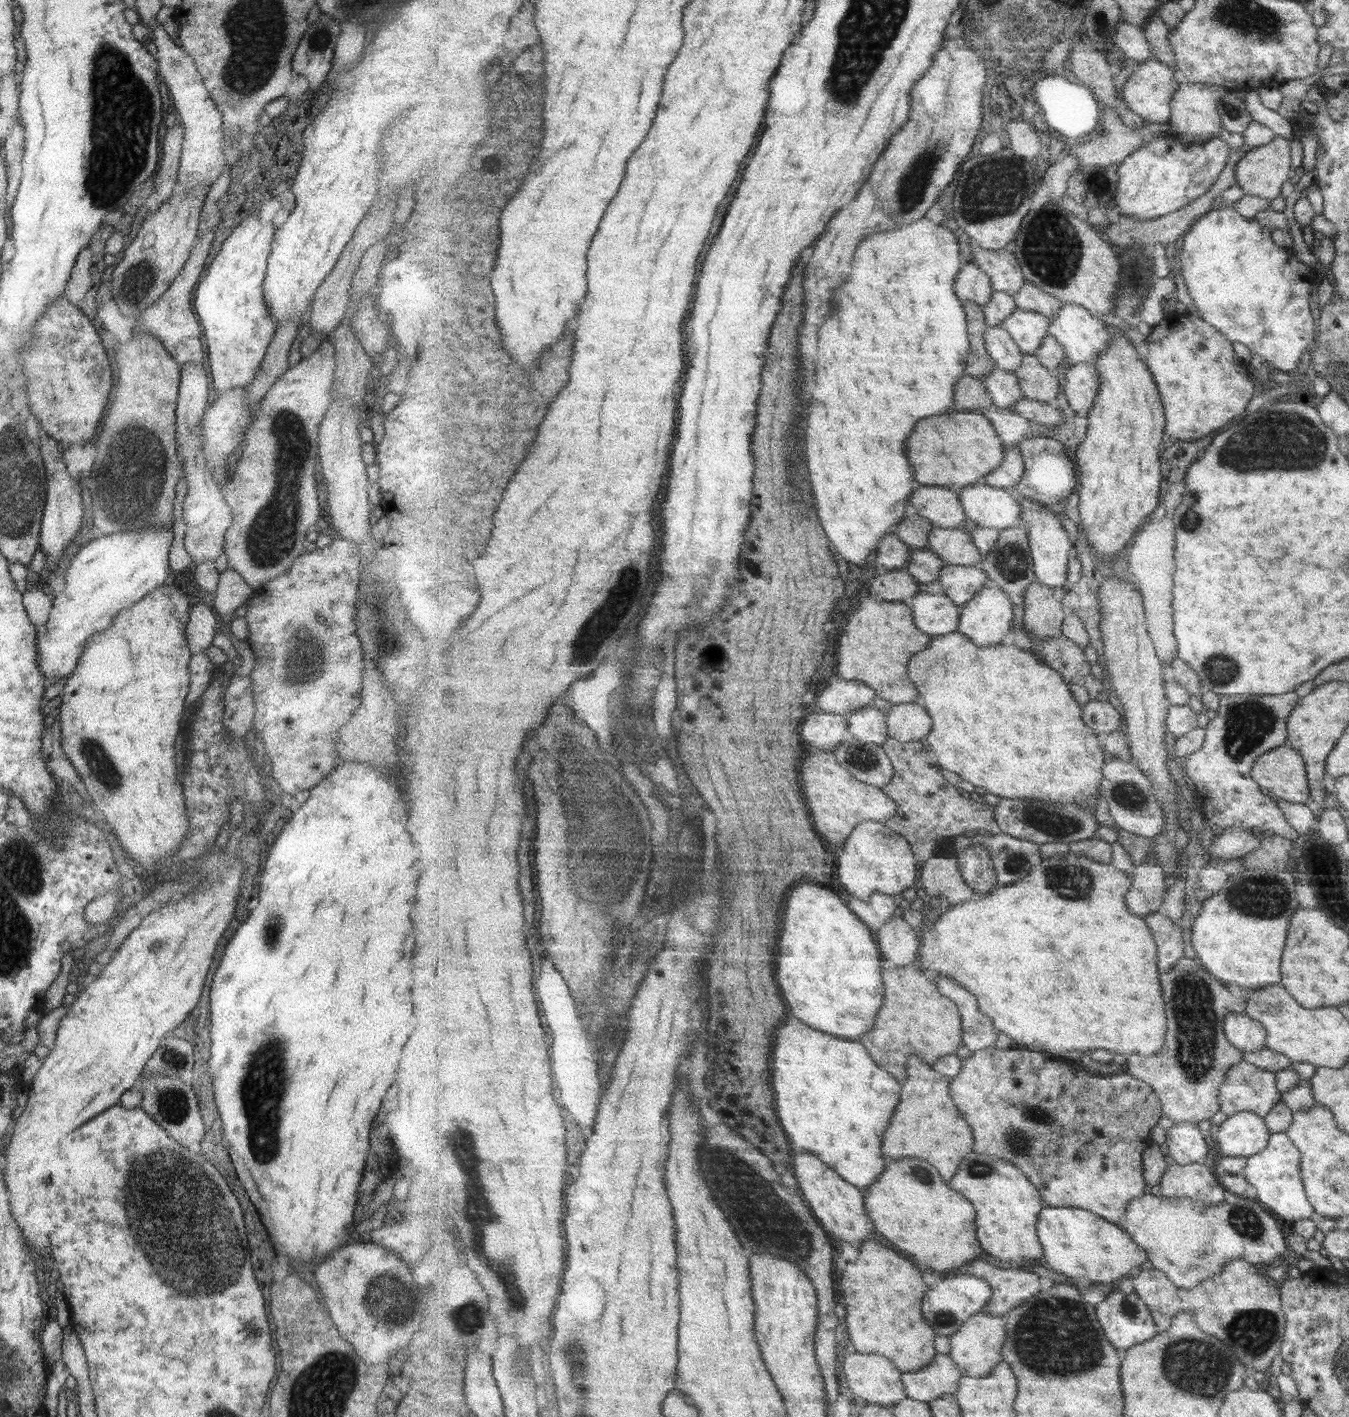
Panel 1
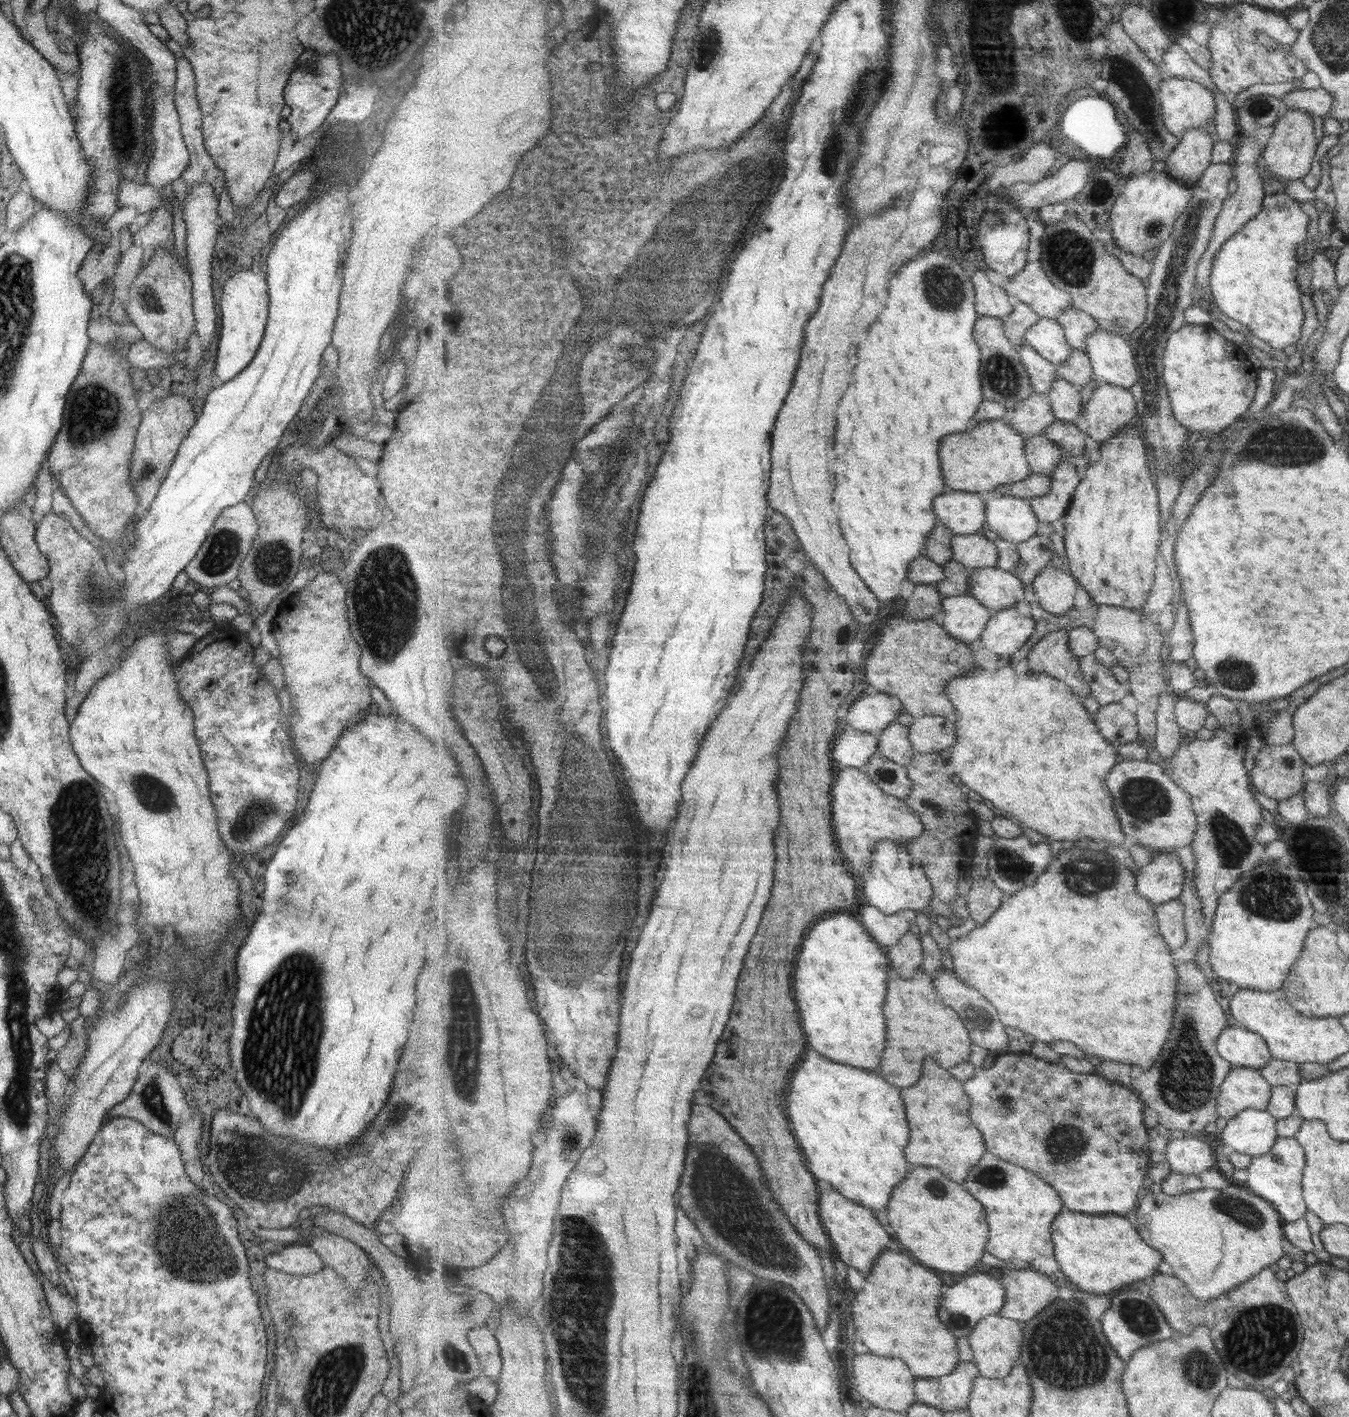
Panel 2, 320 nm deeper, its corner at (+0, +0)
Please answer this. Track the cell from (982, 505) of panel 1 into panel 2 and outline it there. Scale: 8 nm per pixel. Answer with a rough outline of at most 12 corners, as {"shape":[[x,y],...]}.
{"shape":[[1028,499],[986,503],[987,528],[1016,545],[1042,524]]}

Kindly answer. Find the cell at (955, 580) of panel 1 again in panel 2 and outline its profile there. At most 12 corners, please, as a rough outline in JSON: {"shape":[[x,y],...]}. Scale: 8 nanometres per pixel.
{"shape":[[998,566],[971,569],[968,594],[991,615],[1016,607],[1028,591]]}

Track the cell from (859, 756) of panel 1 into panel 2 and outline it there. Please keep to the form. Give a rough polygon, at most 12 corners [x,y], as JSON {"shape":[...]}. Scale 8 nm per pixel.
{"shape":[[875,753],[865,771],[887,794],[906,799],[907,767]]}

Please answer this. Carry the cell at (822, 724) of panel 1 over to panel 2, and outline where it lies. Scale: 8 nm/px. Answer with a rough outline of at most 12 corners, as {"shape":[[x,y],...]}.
{"shape":[[850,728],[833,748],[838,763],[861,769],[879,752],[873,734]]}

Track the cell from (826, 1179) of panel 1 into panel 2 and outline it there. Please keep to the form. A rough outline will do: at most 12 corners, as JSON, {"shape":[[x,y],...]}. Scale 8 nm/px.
{"shape":[[819,1180],[833,1254],[869,1276],[891,1235],[874,1211]]}

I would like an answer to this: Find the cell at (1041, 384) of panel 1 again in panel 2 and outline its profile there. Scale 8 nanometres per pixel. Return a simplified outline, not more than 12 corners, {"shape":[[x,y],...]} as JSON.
{"shape":[[1056,375],[1049,396],[1057,419],[1083,426],[1083,398]]}

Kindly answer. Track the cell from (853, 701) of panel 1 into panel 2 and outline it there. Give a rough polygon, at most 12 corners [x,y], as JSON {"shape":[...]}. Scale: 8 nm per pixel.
{"shape":[[865,694],[853,703],[850,728],[879,738],[904,712],[896,696]]}

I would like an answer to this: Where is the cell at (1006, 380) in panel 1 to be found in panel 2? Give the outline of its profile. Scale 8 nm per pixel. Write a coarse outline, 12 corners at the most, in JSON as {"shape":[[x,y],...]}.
{"shape":[[1034,391],[1005,420],[1024,438],[1056,419],[1050,396]]}

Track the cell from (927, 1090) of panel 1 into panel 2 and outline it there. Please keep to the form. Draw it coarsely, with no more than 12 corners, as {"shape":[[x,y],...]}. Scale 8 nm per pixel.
{"shape":[[928,1057],[905,1156],[963,1185],[987,1150],[964,1082]]}

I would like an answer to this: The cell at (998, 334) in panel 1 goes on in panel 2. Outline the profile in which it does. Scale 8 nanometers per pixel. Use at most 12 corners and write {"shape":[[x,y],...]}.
{"shape":[[1029,343],[1016,346],[1035,391],[1050,394],[1056,369]]}

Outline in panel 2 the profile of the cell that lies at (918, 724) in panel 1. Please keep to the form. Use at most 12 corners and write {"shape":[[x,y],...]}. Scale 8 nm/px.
{"shape":[[914,718],[909,740],[915,752],[947,755],[957,741],[956,722]]}

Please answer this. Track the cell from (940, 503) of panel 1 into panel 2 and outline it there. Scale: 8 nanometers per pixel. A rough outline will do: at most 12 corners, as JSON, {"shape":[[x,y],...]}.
{"shape":[[948,489],[934,500],[940,523],[961,536],[987,528],[978,493]]}

